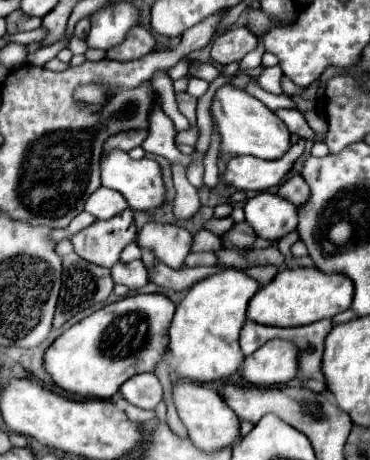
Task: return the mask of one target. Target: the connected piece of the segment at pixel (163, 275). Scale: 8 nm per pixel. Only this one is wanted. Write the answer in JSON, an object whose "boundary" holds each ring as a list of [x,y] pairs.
{"boundary":[[[156,260],[154,266],[150,268],[150,280],[162,288],[170,288],[170,290],[184,290],[184,288],[190,288],[194,282],[206,278],[206,276],[212,276],[216,272],[220,272],[224,268],[220,266],[212,266],[212,268],[188,268],[188,266],[182,266],[182,268],[170,268],[166,266],[164,262]]]}

